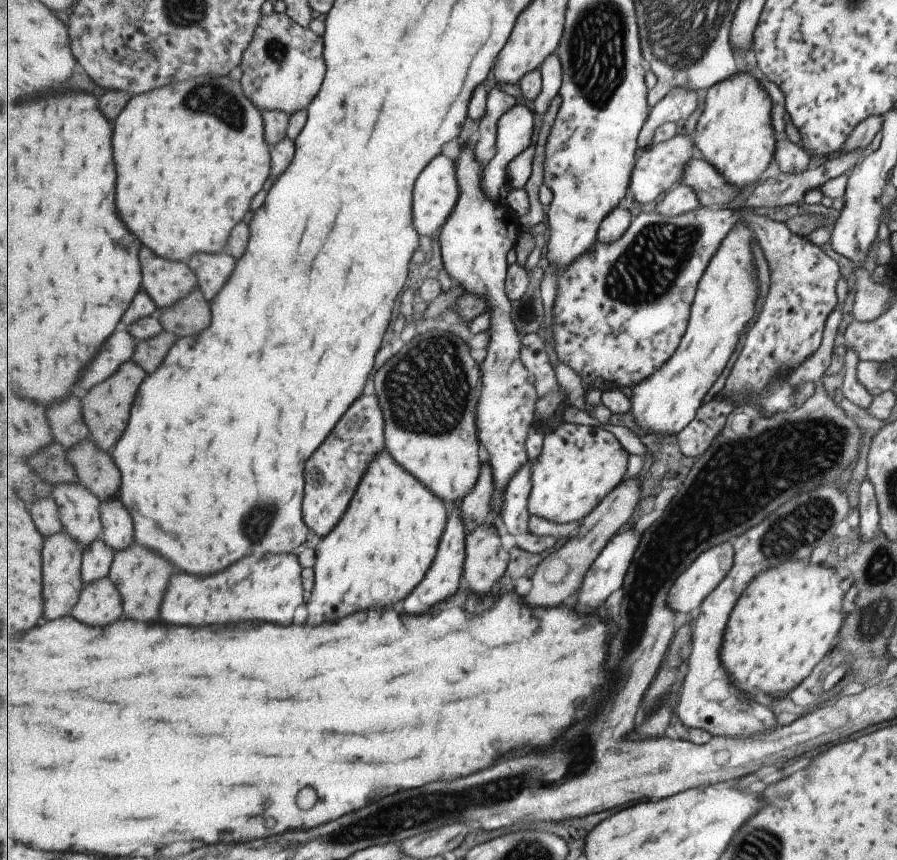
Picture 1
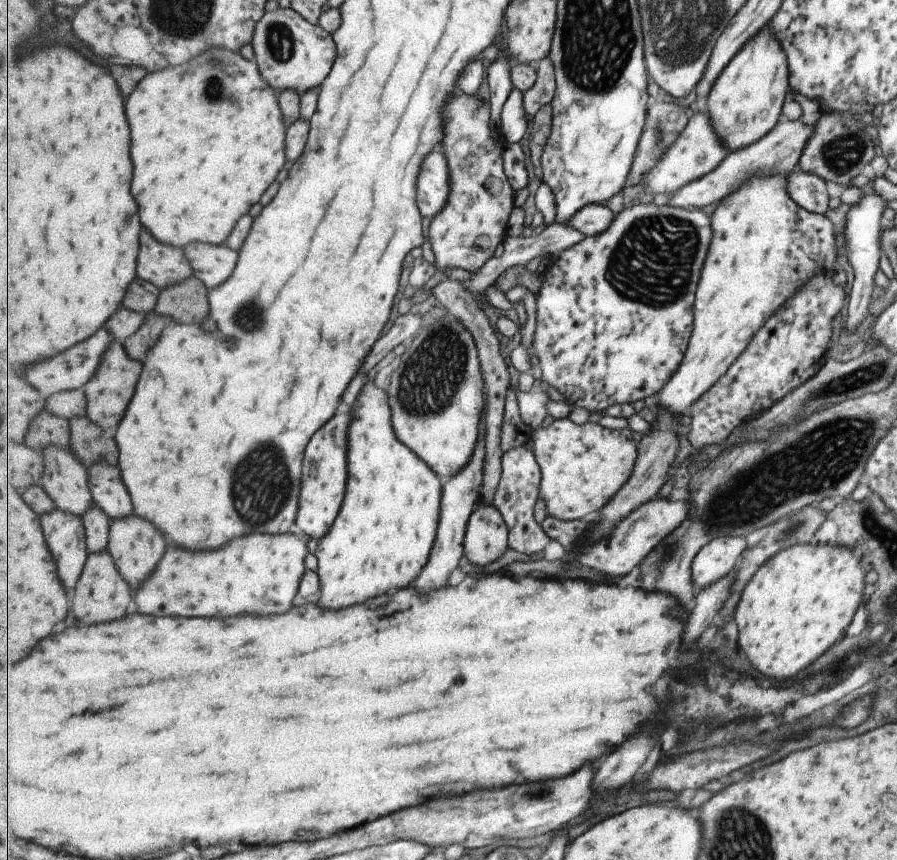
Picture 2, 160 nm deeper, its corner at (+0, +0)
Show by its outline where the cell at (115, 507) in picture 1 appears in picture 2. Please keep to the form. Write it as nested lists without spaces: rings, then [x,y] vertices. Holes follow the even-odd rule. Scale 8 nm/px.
[[[107,462],[88,467],[90,490],[95,503],[110,520],[127,518],[133,512],[133,502],[121,478],[121,468]]]

